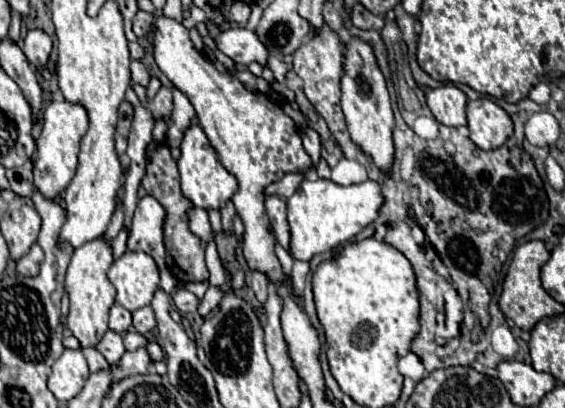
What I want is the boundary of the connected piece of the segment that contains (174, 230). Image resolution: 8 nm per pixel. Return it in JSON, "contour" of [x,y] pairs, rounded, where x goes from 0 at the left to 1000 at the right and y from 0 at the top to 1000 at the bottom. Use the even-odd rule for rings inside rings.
{"contour":[[[264,348],[264,358],[260,358],[260,417],[257,417],[257,431],[250,441],[250,456],[260,466],[260,475],[267,475],[292,510],[288,578],[292,578],[292,608],[296,608],[296,627],[299,627],[299,647],[296,647],[299,662],[320,691],[363,691],[370,681],[370,667],[363,652],[363,593],[335,564],[331,520],[342,505],[320,475],[317,431],[313,431],[313,397],[303,387],[299,363],[292,353]]]}

